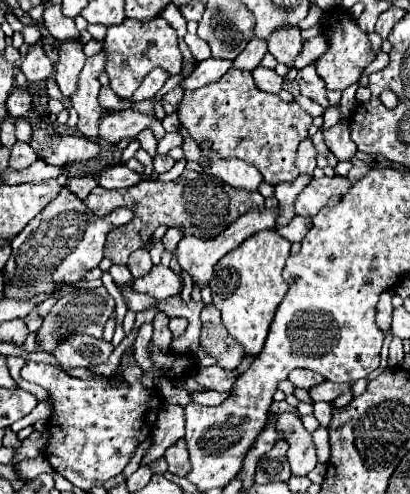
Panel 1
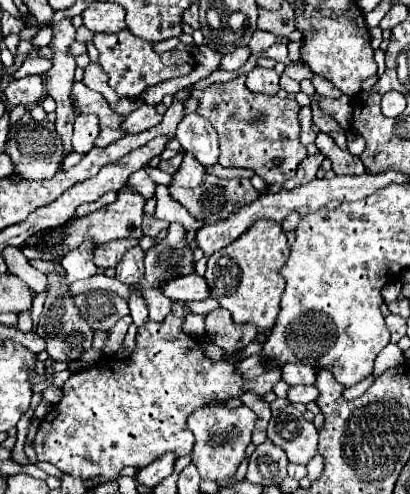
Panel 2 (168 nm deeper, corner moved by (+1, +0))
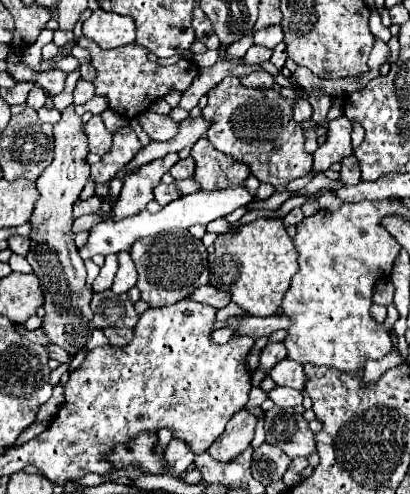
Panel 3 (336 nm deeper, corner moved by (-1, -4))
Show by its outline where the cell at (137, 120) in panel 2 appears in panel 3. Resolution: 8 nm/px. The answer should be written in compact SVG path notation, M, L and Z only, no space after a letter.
M144 111L136 117L140 127L150 135L152 141L166 141L178 133L178 123L172 121L168 115L160 115L154 111Z

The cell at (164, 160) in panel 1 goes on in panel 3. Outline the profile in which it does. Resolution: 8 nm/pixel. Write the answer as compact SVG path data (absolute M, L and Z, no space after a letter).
M192 157L178 161L178 163L170 169L170 175L172 175L174 179L188 179L188 177L192 177L192 173L194 173L194 159L192 159Z

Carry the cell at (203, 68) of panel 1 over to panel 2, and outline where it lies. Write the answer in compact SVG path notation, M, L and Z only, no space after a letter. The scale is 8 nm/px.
M248 47L234 49L232 53L228 53L228 55L224 55L224 57L222 57L220 69L224 69L224 71L236 71L236 69L240 69L240 67L248 61L248 57L250 57Z

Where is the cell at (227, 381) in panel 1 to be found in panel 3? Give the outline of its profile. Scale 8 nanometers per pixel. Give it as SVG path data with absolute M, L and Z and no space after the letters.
M268 343L260 353L258 369L262 369L264 373L270 373L270 367L280 363L282 359L286 359L286 347L282 347L282 343Z

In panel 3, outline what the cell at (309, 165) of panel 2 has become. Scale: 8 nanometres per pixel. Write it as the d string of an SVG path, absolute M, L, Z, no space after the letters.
M338 117L328 121L326 143L320 145L314 153L314 165L312 165L314 173L324 173L332 163L338 163L354 153L350 145L350 131L352 131L352 121L348 117Z

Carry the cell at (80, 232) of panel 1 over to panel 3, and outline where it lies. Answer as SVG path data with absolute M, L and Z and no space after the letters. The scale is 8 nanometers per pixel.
M170 153L162 159L156 159L154 163L148 163L146 167L138 169L134 175L128 175L124 179L124 187L120 191L118 201L114 203L114 209L110 213L110 219L120 221L132 215L138 215L146 209L146 205L152 201L152 187L160 181L164 173L170 171L170 167L178 161L178 153Z

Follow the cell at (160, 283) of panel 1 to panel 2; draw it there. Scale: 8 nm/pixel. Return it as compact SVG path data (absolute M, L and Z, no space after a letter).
M196 273L180 277L180 279L172 279L172 281L164 283L160 289L172 301L200 301L200 299L210 297L206 281Z

